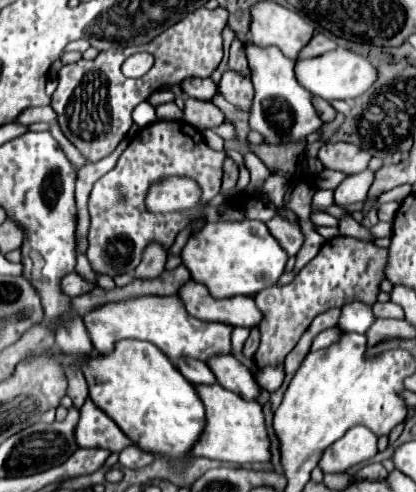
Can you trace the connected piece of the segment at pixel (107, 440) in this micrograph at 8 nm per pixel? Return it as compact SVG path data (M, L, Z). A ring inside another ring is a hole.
M91 400L83 404L81 420L75 430L77 444L83 448L105 448L109 452L121 452L129 446L135 446L133 440L129 440L119 426L103 412L99 410Z

